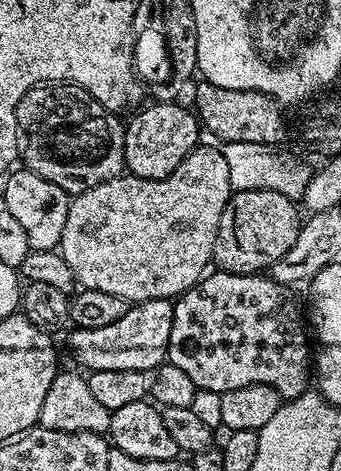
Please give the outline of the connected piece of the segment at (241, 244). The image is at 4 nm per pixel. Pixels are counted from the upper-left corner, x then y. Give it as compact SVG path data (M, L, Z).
M240 190L231 192L228 203L224 207L224 215L220 215L220 227L216 231L213 264L224 273L262 273L269 270L296 243L296 235L302 229L303 218L298 217L299 206L292 198L282 195L276 190Z

